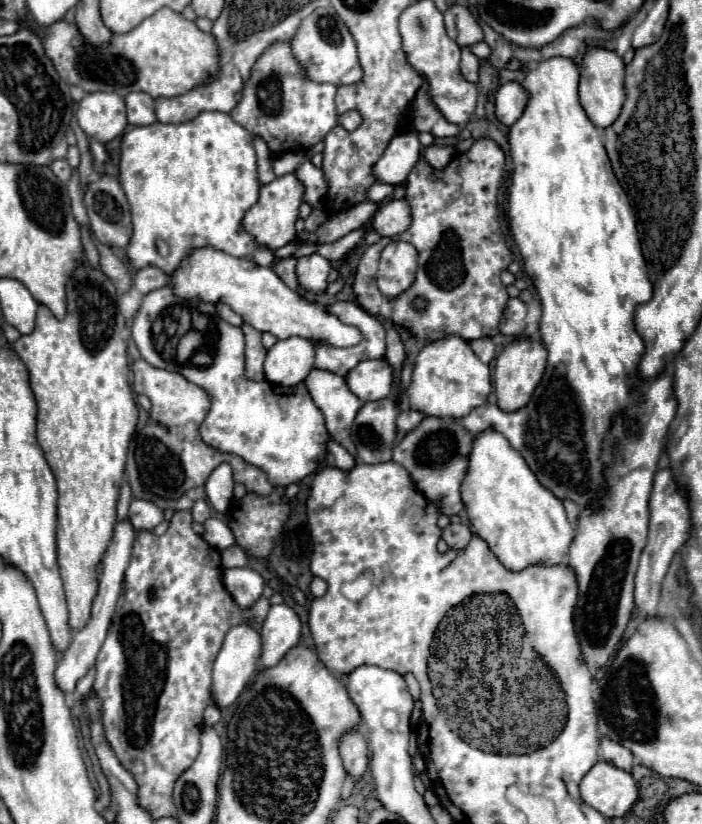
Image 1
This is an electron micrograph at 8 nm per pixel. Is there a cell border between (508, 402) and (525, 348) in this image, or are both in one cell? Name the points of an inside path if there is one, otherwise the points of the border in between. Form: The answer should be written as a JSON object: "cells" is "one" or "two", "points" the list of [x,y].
{"cells":"one","points":[[503,379],[518,353]]}

